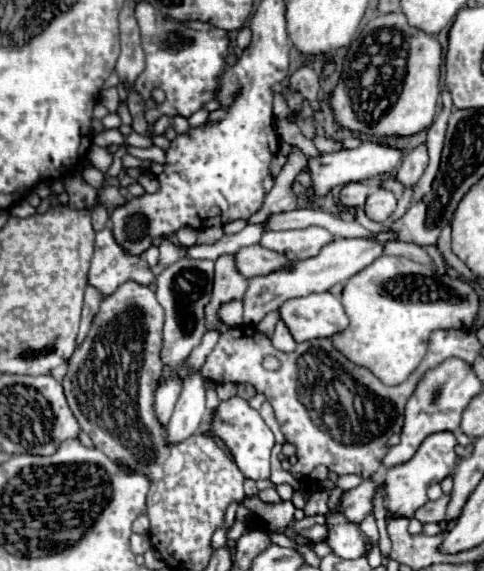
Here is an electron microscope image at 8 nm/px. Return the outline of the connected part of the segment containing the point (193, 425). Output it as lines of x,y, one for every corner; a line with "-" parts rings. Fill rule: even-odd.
182,370
182,394
178,398
172,420
168,422
168,442
180,442
198,432
202,418
206,416
206,388
202,372
186,374

